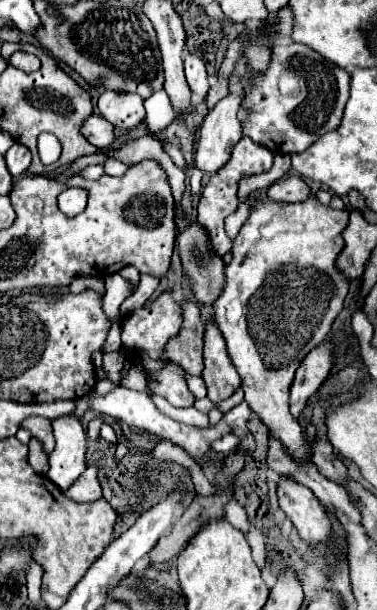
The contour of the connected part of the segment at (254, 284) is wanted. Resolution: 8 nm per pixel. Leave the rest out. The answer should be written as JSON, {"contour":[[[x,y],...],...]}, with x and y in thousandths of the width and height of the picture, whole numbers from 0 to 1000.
{"contour":[[[833,321],[790,334],[743,334],[721,328],[684,331],[615,403],[615,426],[599,436],[599,466],[584,489],[568,495],[573,531],[599,557],[605,584],[642,620],[642,639],[658,666],[695,685],[711,705],[737,715],[780,751],[822,754],[822,725],[812,721],[785,685],[764,675],[764,636],[780,610],[806,584],[859,561],[886,521],[907,508],[928,459],[891,439],[891,423],[912,407],[907,377],[923,370],[923,344],[881,344],[849,334]]]}

